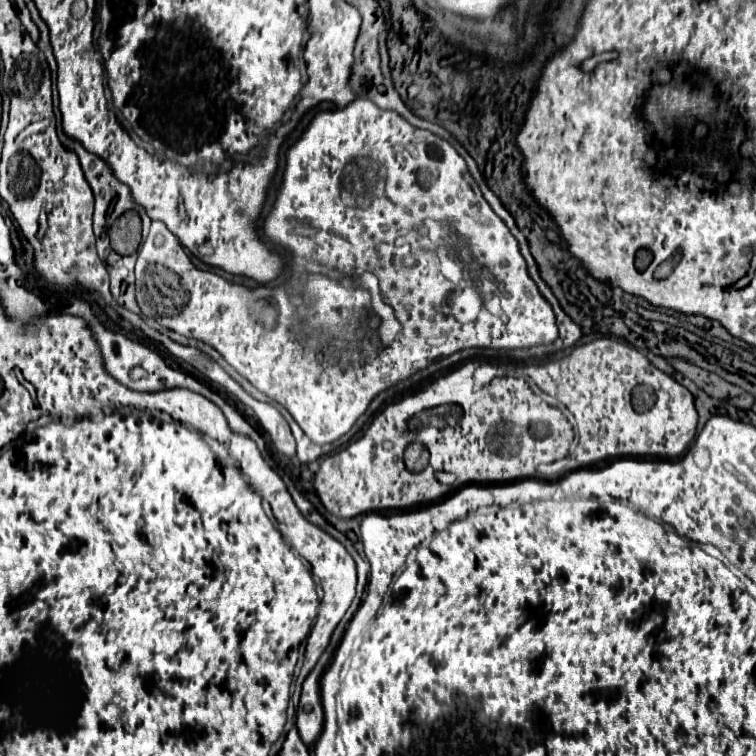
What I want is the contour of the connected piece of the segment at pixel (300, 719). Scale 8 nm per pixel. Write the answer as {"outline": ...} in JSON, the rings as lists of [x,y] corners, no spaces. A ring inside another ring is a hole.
{"outline":[[[334,643],[324,651],[324,655],[320,657],[320,661],[316,663],[316,667],[310,671],[310,675],[306,677],[304,685],[302,685],[302,697],[300,697],[300,705],[296,711],[296,727],[298,733],[302,737],[302,741],[306,745],[312,745],[316,741],[316,737],[322,731],[322,723],[324,723],[324,711],[322,711],[322,703],[320,703],[320,687],[318,687],[318,679],[322,675],[322,671],[326,669],[332,653],[334,653]]]}

